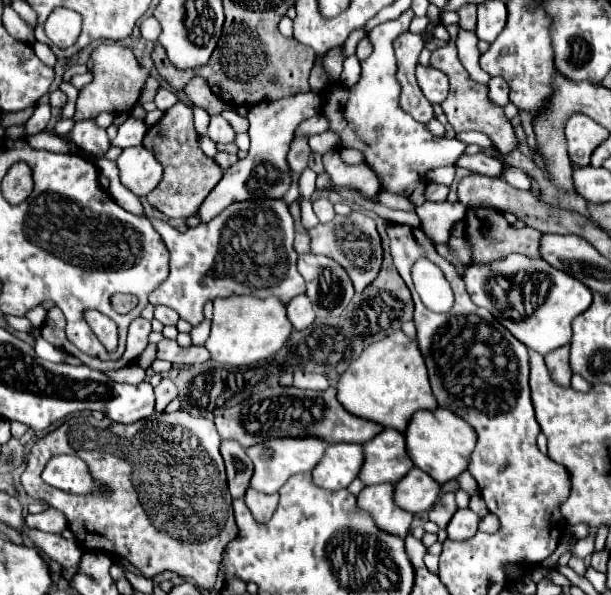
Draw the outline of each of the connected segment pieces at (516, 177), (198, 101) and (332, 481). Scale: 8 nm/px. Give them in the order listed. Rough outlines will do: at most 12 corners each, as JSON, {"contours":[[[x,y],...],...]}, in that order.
{"contours":[[[505,165],[503,177],[517,189],[529,187],[523,171]],[[199,76],[185,85],[187,99],[209,115],[233,111]],[[329,445],[313,485],[345,489],[363,465],[361,445]]]}

